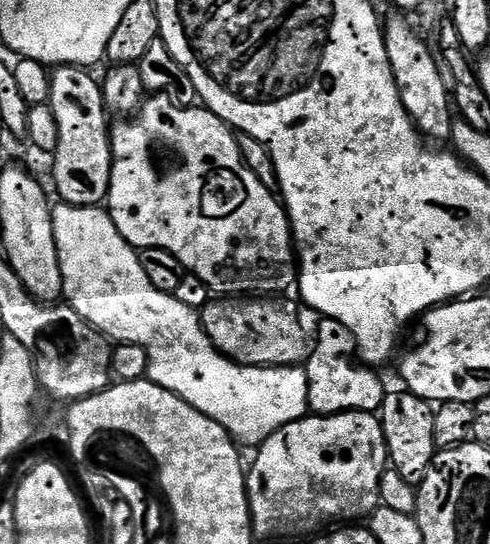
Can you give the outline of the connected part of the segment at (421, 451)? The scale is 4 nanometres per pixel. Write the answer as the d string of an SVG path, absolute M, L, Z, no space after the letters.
M409 392L401 393L387 393L382 401L380 417L384 428L384 440L390 453L389 465L396 472L400 472L404 480L408 480L417 488L422 485L424 476L434 463L434 456L439 451L434 428L435 407L420 396Z

